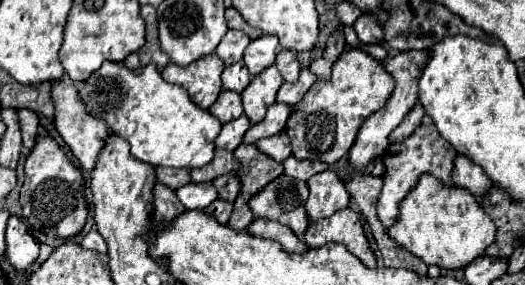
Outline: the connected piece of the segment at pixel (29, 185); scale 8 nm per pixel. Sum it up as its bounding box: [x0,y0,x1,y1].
[18,109,88,239]

